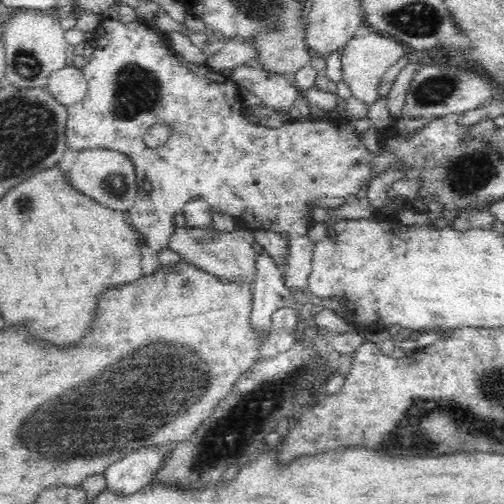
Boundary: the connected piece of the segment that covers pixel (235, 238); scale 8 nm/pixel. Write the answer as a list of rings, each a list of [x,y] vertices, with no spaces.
[[[190,226],[175,227],[170,236],[171,251],[180,255],[182,261],[193,264],[210,274],[216,275],[224,282],[250,283],[255,281],[256,255],[255,238],[251,230],[237,228],[232,232],[222,232],[216,227],[194,228]]]

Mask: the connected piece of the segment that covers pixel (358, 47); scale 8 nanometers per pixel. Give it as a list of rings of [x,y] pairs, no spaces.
[[[362,31],[344,46],[341,58],[342,80],[349,86],[352,96],[363,101],[367,106],[373,104],[378,98],[379,84],[384,73],[402,55],[404,48],[398,41],[372,31]]]

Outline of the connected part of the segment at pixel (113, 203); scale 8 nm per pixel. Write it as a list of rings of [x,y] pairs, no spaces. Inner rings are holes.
[[[88,149],[80,151],[69,171],[72,187],[106,208],[128,211],[137,195],[137,175],[130,157],[116,150]]]

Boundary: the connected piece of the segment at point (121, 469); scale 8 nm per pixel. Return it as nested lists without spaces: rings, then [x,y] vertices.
[[[166,444],[140,448],[116,464],[111,464],[103,472],[107,490],[117,492],[119,496],[126,496],[148,486],[156,471],[163,465],[172,446],[173,444]]]

